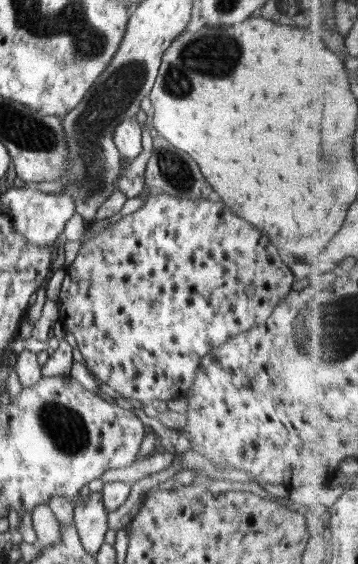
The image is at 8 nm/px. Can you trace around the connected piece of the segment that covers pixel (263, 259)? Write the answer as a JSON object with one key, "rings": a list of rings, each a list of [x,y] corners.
{"rings":[[[154,191],[148,195],[139,210],[132,214],[128,213],[120,221],[108,224],[102,233],[82,242],[78,255],[65,269],[64,280],[58,293],[59,322],[63,328],[71,330],[84,358],[83,362],[107,392],[122,396],[137,405],[148,404],[154,398],[168,401],[174,398],[174,392],[178,394],[178,386],[186,370],[194,370],[200,366],[200,359],[227,342],[229,338],[235,338],[248,330],[262,326],[275,310],[275,306],[300,283],[289,260],[280,254],[271,238],[254,224],[236,217],[223,202],[214,202],[208,197],[178,198],[168,193]]]}

